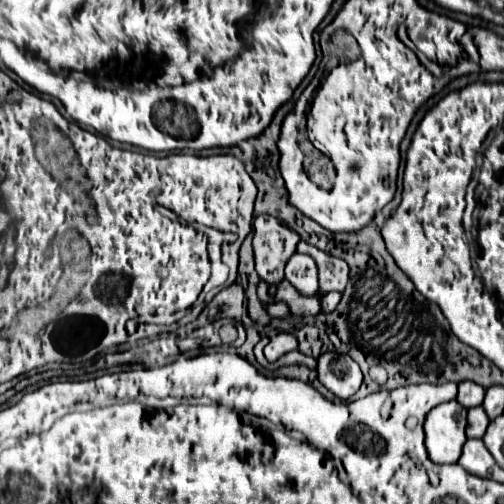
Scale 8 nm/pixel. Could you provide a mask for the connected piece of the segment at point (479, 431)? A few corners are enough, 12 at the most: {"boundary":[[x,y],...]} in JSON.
{"boundary":[[482,406],[468,410],[468,438],[482,438],[488,416]]}

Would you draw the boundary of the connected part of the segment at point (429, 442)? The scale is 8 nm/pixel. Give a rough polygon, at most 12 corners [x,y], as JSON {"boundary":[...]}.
{"boundary":[[432,408],[424,422],[434,464],[454,464],[466,442],[466,408]]}

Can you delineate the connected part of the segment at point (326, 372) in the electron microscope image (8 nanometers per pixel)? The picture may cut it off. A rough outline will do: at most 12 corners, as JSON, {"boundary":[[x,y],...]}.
{"boundary":[[320,354],[318,380],[340,400],[362,384],[348,354]]}

